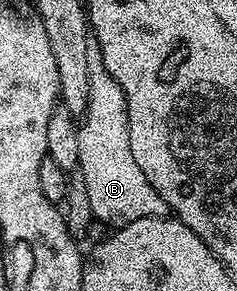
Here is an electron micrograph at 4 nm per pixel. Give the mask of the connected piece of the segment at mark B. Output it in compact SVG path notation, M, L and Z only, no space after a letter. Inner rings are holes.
M94 45L89 49L89 105L87 106L87 112L82 115L81 122L79 123L79 140L77 145L81 148L77 171L78 174L83 174L83 191L87 194L87 207L101 222L108 223L108 228L124 227L127 223L132 223L138 219L162 219L168 214L167 202L161 197L161 193L157 193L157 189L153 189L153 185L149 185L145 173L141 173L141 165L137 165L137 160L133 157L133 149L129 149L129 121L127 120L125 93L121 89L121 85L117 85L117 81L105 69L99 48Z

